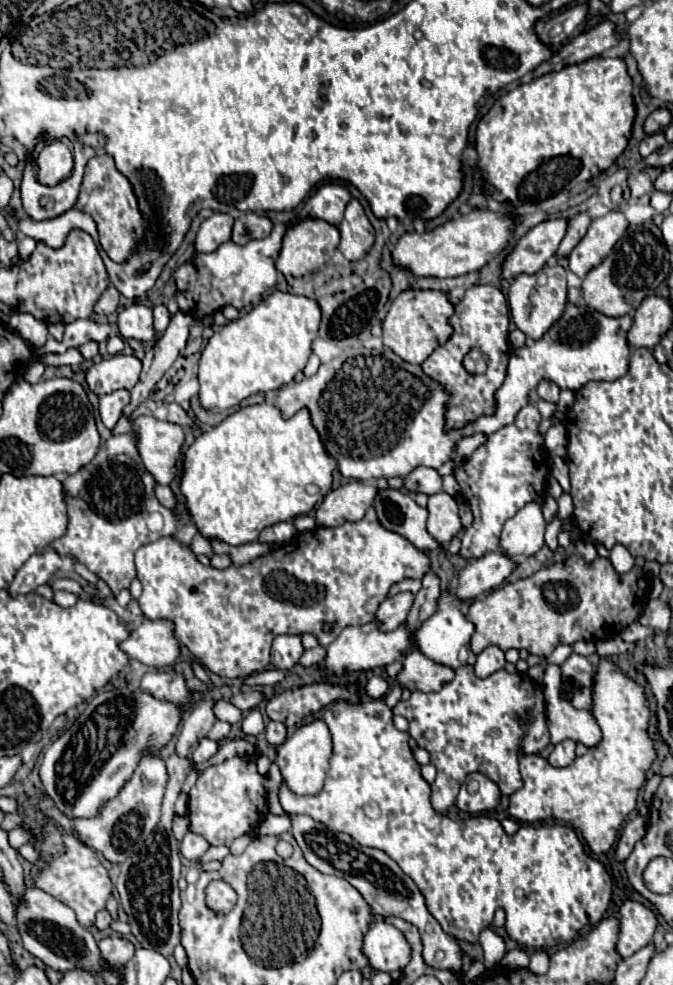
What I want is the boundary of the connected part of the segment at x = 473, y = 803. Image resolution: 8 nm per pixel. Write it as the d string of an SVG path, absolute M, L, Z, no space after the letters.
M474 773L472 779L476 779L480 783L480 787L478 787L478 791L474 795L470 795L466 791L466 785L462 785L460 793L456 797L458 809L466 811L466 813L472 813L472 815L478 815L478 813L494 809L498 805L498 801L500 801L498 787L488 777L482 777L480 773Z

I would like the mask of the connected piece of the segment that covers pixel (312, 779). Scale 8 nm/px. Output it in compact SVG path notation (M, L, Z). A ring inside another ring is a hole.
M314 719L302 727L298 727L280 747L276 763L282 771L286 785L298 795L314 795L322 789L324 777L328 773L328 761L332 755L332 741L330 731L322 719Z

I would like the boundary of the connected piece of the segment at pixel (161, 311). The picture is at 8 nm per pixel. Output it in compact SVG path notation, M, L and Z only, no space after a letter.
M156 305L152 311L154 311L154 329L156 329L156 333L160 335L160 333L164 333L164 329L168 327L170 315L168 315L168 309L166 309L164 305Z

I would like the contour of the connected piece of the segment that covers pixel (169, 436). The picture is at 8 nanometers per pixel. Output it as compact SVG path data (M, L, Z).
M142 415L134 421L138 433L138 451L146 469L158 485L170 485L176 479L176 467L184 445L184 429L168 421L156 421Z

